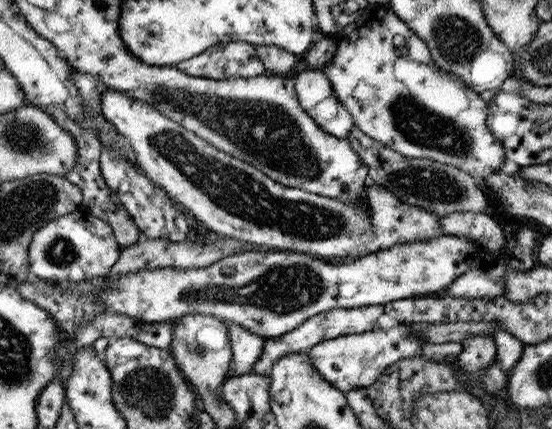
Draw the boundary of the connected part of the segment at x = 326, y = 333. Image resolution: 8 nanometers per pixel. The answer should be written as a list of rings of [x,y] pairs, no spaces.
[[[382,305],[363,306],[357,308],[331,309],[307,318],[295,330],[277,338],[264,340],[264,345],[258,359],[252,364],[252,370],[258,375],[267,377],[272,364],[278,358],[290,354],[290,352],[304,352],[310,346],[323,340],[339,338],[347,334],[363,333],[377,328],[379,315],[383,312]]]

